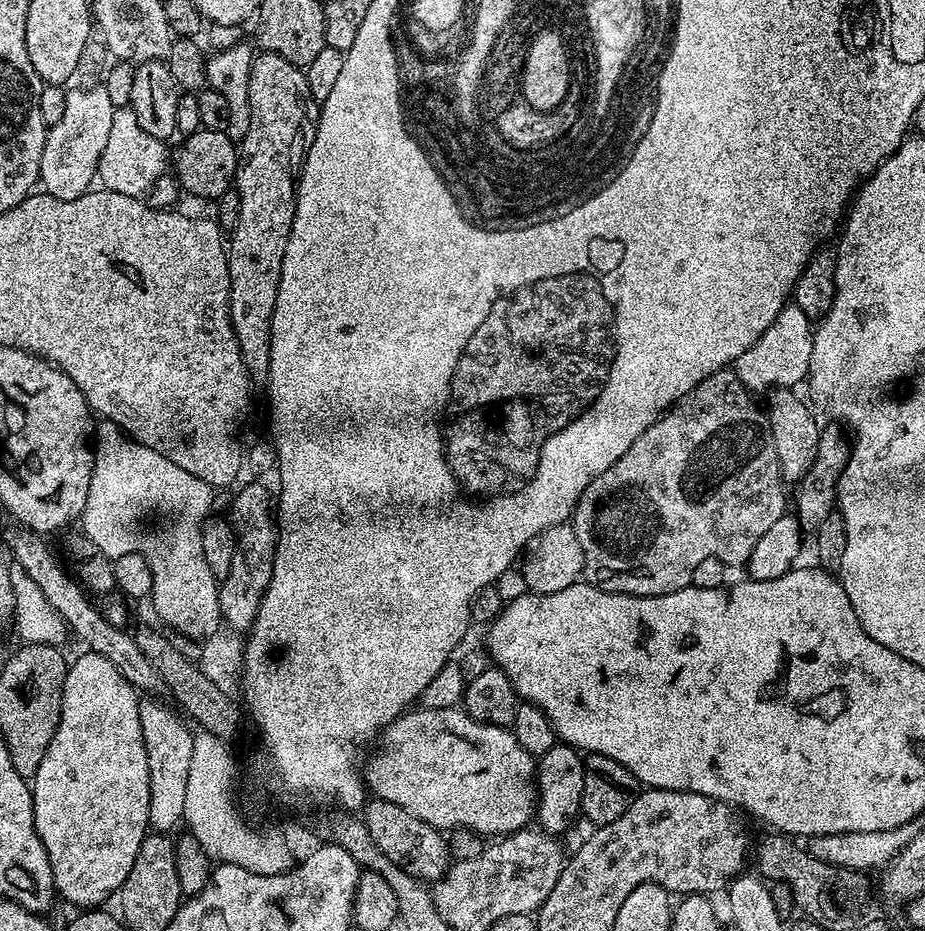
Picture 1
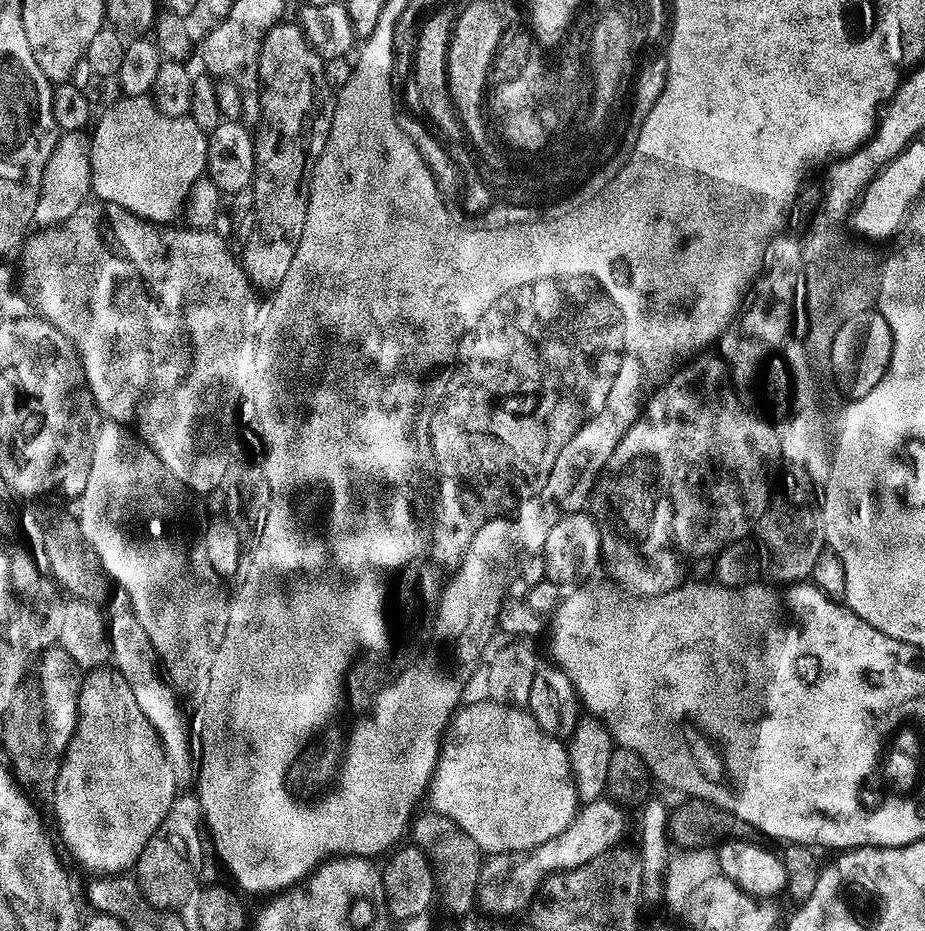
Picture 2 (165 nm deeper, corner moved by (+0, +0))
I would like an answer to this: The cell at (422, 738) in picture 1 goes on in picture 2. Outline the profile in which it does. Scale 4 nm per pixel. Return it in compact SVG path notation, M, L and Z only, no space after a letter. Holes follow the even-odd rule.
M489 699L473 704L464 704L457 708L448 724L446 739L440 749L440 758L436 761L436 771L432 774L432 782L426 796L429 801L432 799L431 811L454 821L462 831L465 831L477 843L480 851L484 854L529 852L534 846L542 846L542 842L550 842L550 838L562 834L562 830L566 830L566 826L570 826L570 822L578 811L576 782L572 778L572 767L568 761L568 749L565 741L559 736L546 734L542 730L542 726L538 726L538 722L534 722L534 718L523 707L499 704Z

